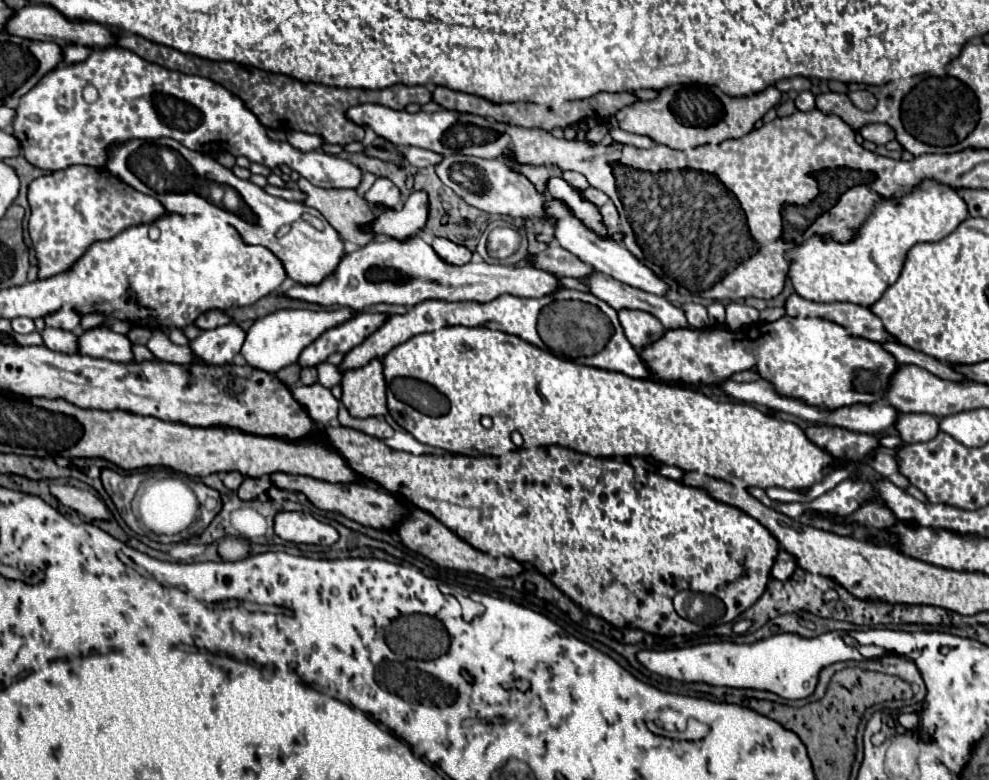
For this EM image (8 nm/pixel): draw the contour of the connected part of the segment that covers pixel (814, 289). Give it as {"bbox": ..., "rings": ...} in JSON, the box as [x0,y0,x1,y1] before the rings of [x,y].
{"bbox":[789,180,967,308],"rings":[[[925,180],[917,190],[903,198],[887,198],[885,202],[877,204],[853,242],[823,242],[819,236],[813,236],[805,244],[793,248],[789,252],[789,278],[797,294],[807,300],[853,302],[869,308],[899,278],[907,252],[915,244],[939,242],[941,238],[949,236],[967,216],[967,204],[955,190],[933,180]]]}

